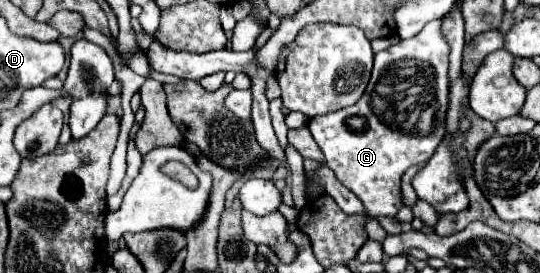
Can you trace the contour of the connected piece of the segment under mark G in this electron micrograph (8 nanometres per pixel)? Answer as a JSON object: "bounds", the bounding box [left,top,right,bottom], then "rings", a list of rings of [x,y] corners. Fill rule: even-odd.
{"bounds":[307,19,451,215],"rings":[[[435,19],[415,37],[401,39],[389,49],[379,51],[363,97],[351,107],[311,117],[307,123],[327,165],[335,171],[337,179],[363,201],[369,215],[397,215],[405,205],[401,175],[409,167],[429,161],[445,137],[451,47],[445,43],[441,23],[441,19]],[[351,119],[365,119],[365,123],[353,127]]]}

